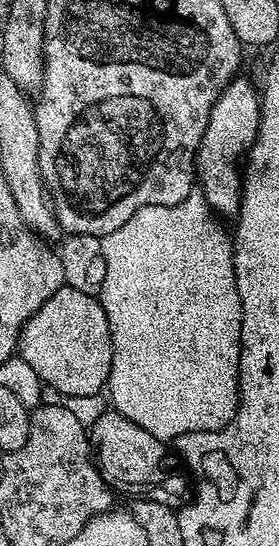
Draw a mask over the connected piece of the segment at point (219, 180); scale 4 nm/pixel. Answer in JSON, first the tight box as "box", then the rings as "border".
{"box":[196,78,262,217],"border":[[[242,78],[231,79],[230,84],[218,95],[216,105],[212,105],[212,113],[208,117],[208,129],[204,129],[204,137],[198,146],[196,183],[210,210],[219,217],[237,216],[242,200],[243,172],[240,164],[250,154],[260,125],[262,101],[259,88]]]}

